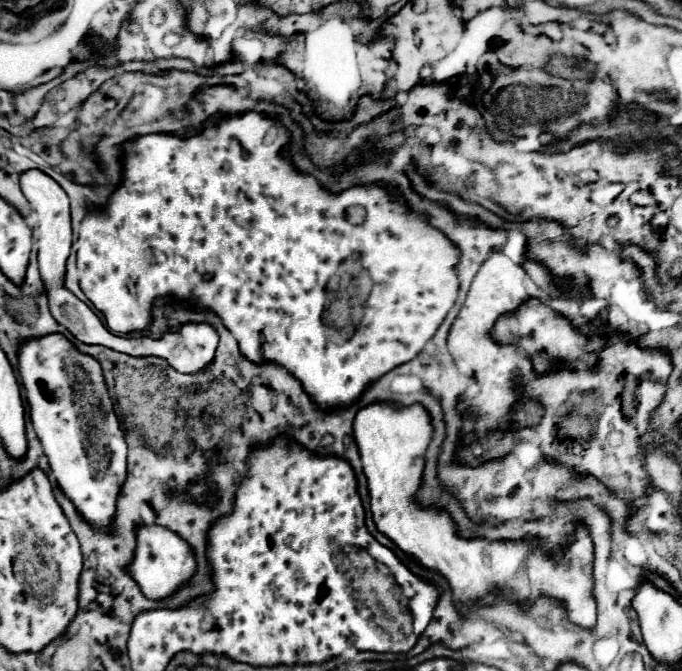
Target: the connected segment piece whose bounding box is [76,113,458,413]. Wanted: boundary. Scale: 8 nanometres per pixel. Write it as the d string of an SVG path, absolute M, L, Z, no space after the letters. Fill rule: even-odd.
M246 113L238 117L214 117L206 123L206 133L192 137L192 139L178 139L174 135L144 135L134 141L128 141L124 145L124 181L120 189L110 197L108 215L102 215L98 211L90 211L86 219L80 225L78 233L78 251L76 251L76 267L80 273L80 289L88 297L88 301L104 315L104 323L112 333L134 333L134 331L146 331L152 325L152 305L156 297L170 297L178 299L184 307L192 307L198 311L214 311L226 329L236 337L238 347L242 355L252 363L274 363L278 367L284 367L288 373L292 373L300 383L302 389L310 395L312 403L318 405L324 413L332 413L338 409L346 409L358 401L358 397L366 391L370 383L392 371L394 367L408 363L414 359L426 345L428 339L436 333L440 323L444 321L448 309L454 305L458 295L458 275L456 275L456 261L458 261L458 249L440 233L436 231L422 215L408 211L406 203L402 199L390 197L384 187L370 185L370 187L352 187L348 191L342 191L340 195L332 195L324 191L318 181L310 175L296 173L296 169L280 157L280 149L290 141L288 129L274 119L268 119L266 115ZM350 207L364 207L366 219L362 225L352 225L348 217ZM350 255L362 255L362 263L366 269L370 269L370 277L374 281L374 287L370 291L368 303L366 303L366 317L362 319L358 331L354 337L344 345L334 345L328 341L326 333L320 333L320 317L326 303L326 283L330 275L334 275L334 265L342 263Z

